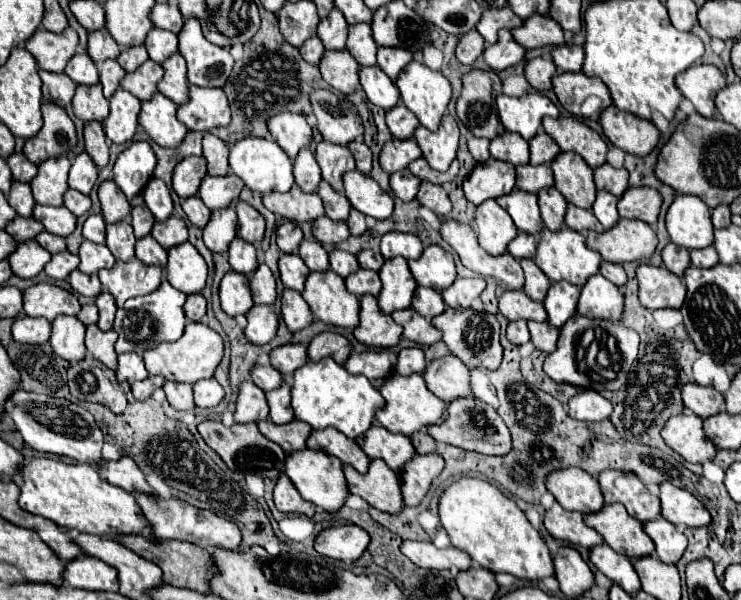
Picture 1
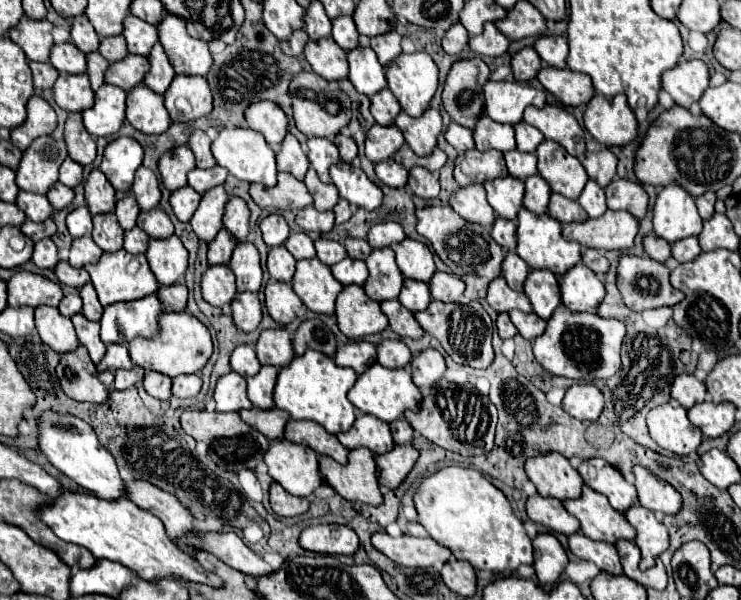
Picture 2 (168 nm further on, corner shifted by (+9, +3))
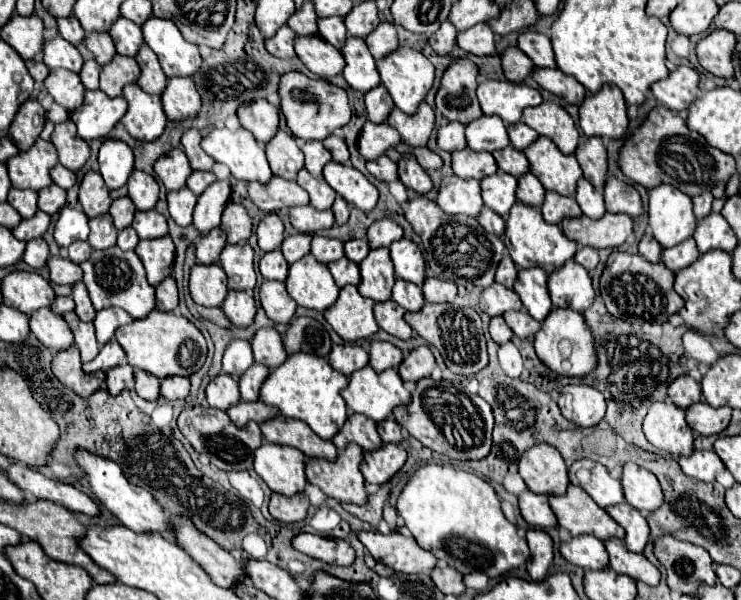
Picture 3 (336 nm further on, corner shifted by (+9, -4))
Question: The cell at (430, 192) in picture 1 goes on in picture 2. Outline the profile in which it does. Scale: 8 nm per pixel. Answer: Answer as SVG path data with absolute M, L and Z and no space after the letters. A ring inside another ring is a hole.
M423 167L409 169L409 181L407 183L409 183L409 187L413 189L413 193L417 197L435 199L439 195L439 179Z

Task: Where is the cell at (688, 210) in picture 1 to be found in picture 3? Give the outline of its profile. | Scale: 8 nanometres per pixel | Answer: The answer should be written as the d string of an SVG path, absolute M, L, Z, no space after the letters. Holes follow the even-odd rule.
M671 184L649 190L649 226L663 248L691 238L697 228L691 198Z

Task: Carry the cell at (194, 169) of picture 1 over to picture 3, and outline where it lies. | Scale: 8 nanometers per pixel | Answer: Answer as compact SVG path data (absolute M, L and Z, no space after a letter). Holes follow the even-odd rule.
M179 148L161 156L155 162L155 174L161 178L167 192L177 192L177 190L185 188L187 178L191 176L191 172L193 172L193 168L189 166L189 160L187 160L185 152L179 150Z

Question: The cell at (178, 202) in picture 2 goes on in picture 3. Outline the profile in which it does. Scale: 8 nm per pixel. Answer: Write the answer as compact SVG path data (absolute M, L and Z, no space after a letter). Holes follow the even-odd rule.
M183 188L177 192L169 192L167 202L169 202L171 218L179 226L189 226L193 220L193 208L197 204L197 196L189 188Z

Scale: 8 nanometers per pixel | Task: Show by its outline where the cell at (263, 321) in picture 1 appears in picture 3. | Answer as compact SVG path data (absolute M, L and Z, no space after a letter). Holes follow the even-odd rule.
M231 290L221 308L231 324L237 328L247 328L255 320L255 300L247 292Z

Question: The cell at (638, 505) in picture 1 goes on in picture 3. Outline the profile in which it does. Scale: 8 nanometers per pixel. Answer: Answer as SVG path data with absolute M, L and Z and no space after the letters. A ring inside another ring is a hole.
M577 460L569 468L571 484L581 486L601 508L617 506L625 502L623 486L619 480L611 478L609 470L595 460Z

